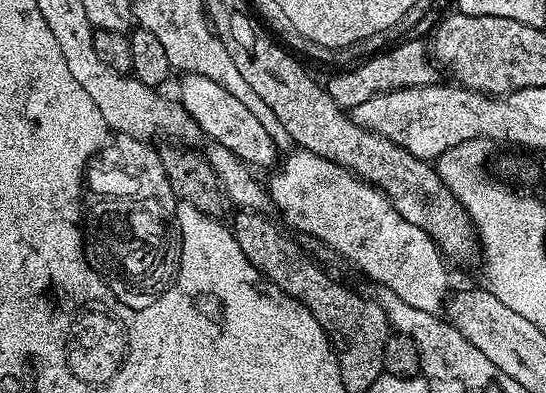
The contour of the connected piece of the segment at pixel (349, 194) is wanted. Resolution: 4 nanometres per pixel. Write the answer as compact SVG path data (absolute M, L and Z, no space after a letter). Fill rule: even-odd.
M302 149L291 153L278 164L276 175L269 182L269 199L283 214L282 222L288 228L296 227L300 236L308 235L348 259L357 270L380 283L380 288L397 293L405 305L425 309L425 313L442 312L449 298L449 263L429 233L409 225L382 191L358 179L349 169L317 157L317 153Z

